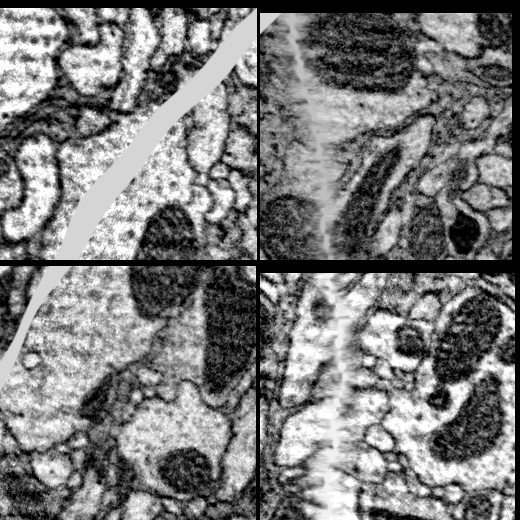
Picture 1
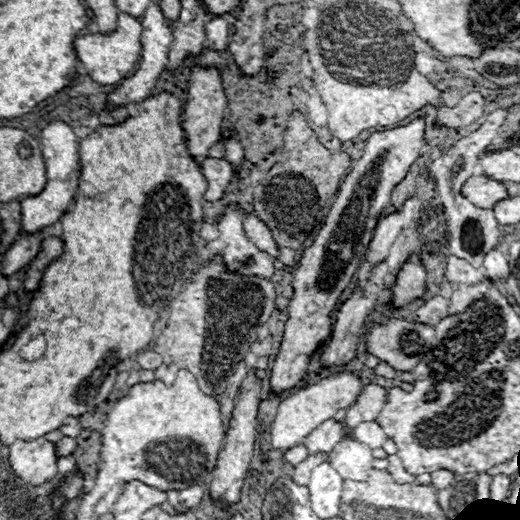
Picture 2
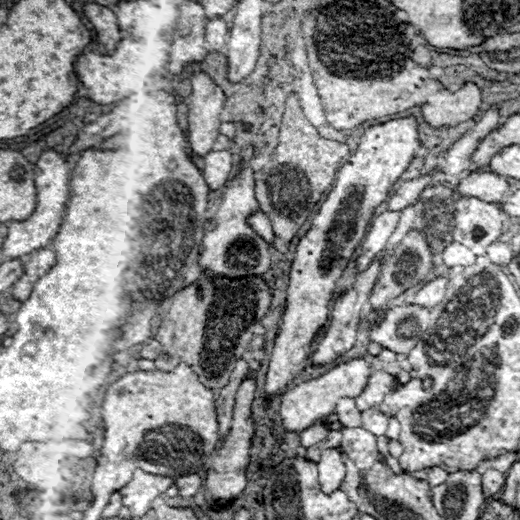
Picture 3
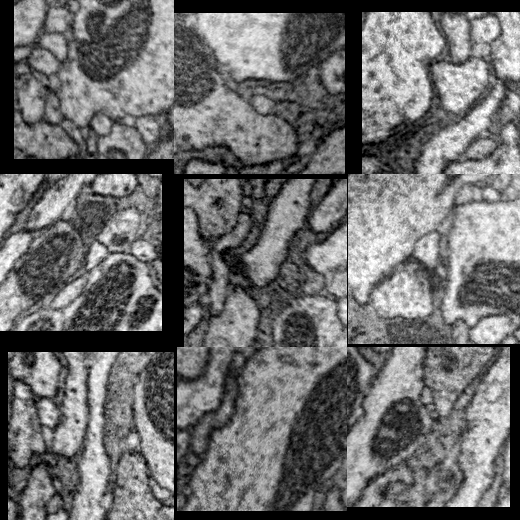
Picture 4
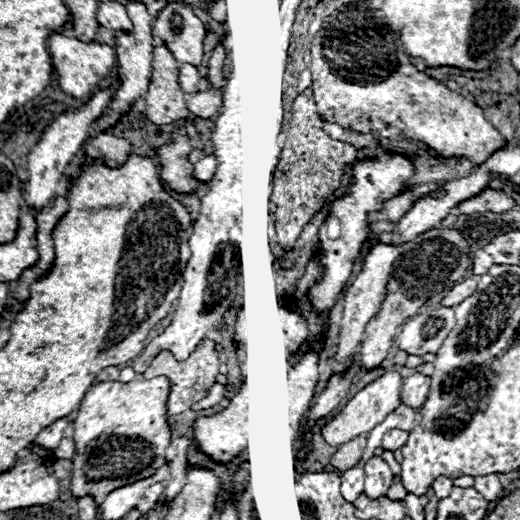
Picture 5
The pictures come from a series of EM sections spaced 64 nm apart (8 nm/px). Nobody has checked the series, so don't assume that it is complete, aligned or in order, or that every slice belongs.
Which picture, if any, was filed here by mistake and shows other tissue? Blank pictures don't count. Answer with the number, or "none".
none

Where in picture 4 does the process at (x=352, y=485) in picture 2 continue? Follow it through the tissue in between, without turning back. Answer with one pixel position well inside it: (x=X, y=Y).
(x=45, y=142)

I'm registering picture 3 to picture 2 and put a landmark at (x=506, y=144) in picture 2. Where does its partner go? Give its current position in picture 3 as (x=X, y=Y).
(x=508, y=136)

